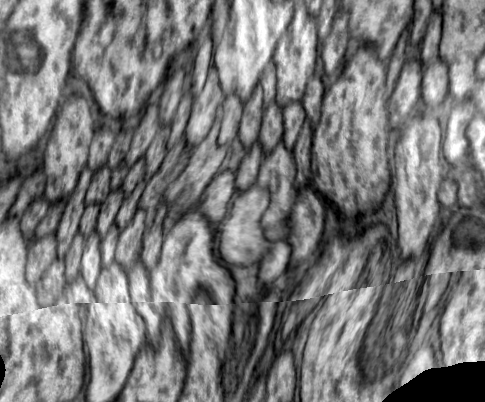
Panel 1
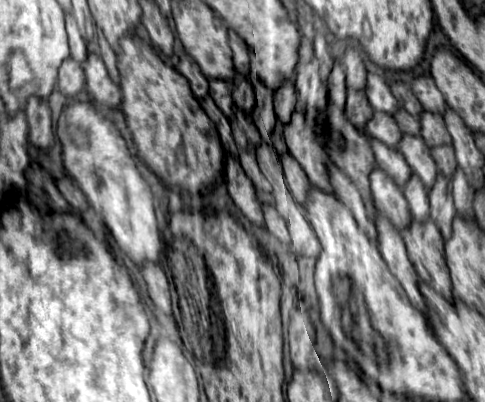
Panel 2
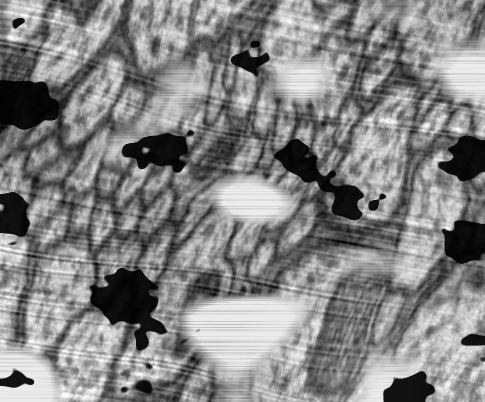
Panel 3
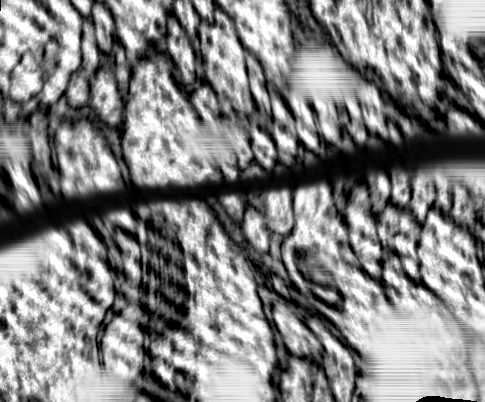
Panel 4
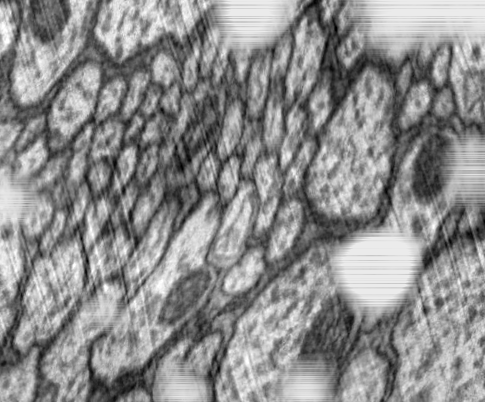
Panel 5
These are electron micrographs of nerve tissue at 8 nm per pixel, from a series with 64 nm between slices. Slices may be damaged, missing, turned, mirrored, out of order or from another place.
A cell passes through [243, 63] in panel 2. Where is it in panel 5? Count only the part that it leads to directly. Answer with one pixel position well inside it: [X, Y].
[282, 51]

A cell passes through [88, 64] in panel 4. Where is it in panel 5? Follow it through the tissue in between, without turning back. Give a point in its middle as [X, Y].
[438, 75]

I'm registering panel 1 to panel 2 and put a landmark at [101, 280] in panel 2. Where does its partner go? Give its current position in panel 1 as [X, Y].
[448, 264]

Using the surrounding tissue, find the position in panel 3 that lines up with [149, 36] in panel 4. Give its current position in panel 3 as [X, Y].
[414, 61]

